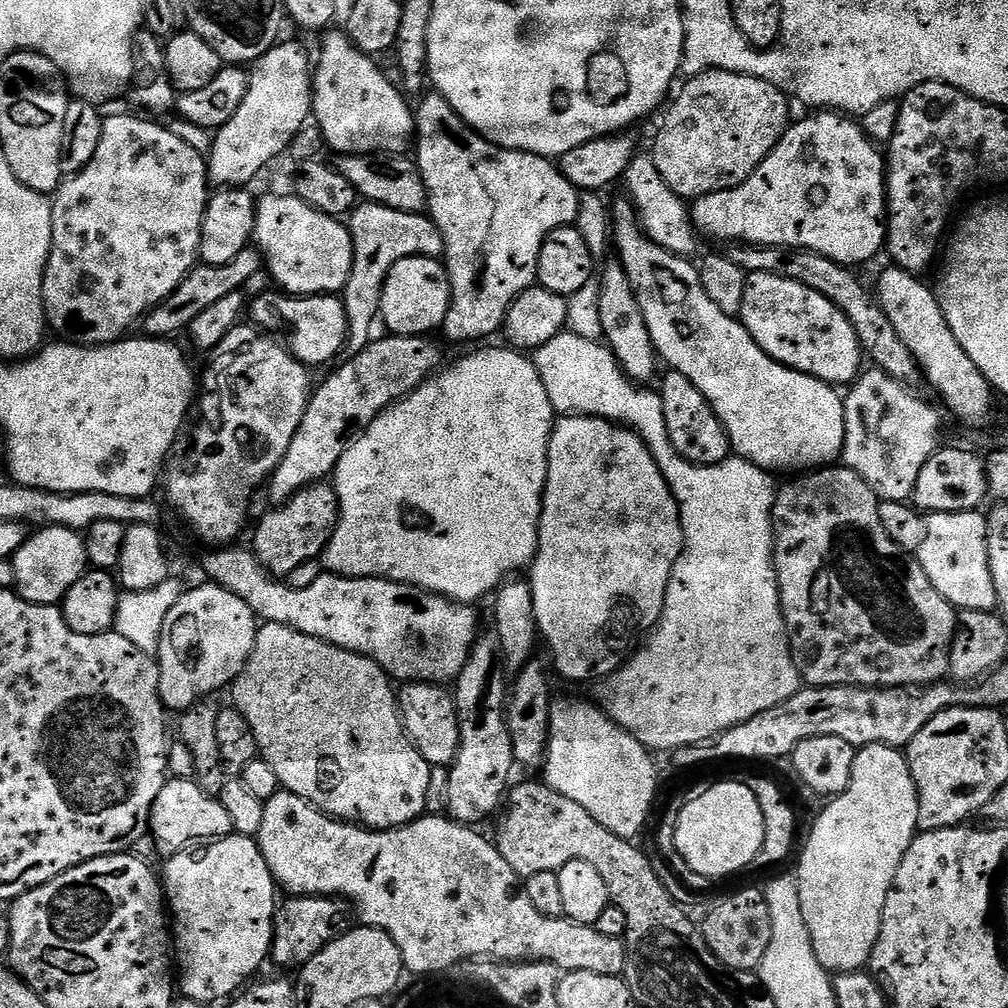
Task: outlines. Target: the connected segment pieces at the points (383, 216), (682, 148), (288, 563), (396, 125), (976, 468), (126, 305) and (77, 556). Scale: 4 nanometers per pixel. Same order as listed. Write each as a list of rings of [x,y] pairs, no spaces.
[[[361,203],[350,213],[350,231],[352,233],[352,269],[342,293],[346,318],[348,319],[349,353],[361,352],[373,339],[372,327],[380,320],[380,299],[386,274],[394,262],[411,256],[444,255],[444,235],[427,215],[415,212],[406,214],[402,210],[390,210],[381,204]]]
[[[709,70],[695,73],[691,78],[693,80],[686,81],[680,93],[675,93],[676,101],[674,96],[667,105],[669,108],[664,116],[664,129],[657,134],[650,150],[658,173],[670,190],[685,202],[695,202],[705,192],[721,192],[746,182],[746,178],[754,174],[756,167],[767,158],[770,150],[774,150],[776,143],[784,137],[785,130],[790,127],[789,97],[761,76]]]
[[[321,482],[310,484],[303,488],[296,495],[292,496],[286,504],[282,504],[271,509],[256,524],[256,537],[250,543],[251,551],[261,568],[270,576],[277,578],[287,578],[290,570],[295,570],[302,566],[302,562],[323,557],[324,549],[332,541],[332,535],[336,533],[336,523],[340,520],[340,499],[336,496],[335,487],[331,483]]]
[[[343,31],[331,32],[323,37],[325,40],[320,48],[320,61],[315,61],[312,77],[312,116],[315,127],[319,128],[324,136],[325,145],[341,156],[407,153],[416,135],[413,105],[410,106],[404,101],[405,93],[398,87],[397,81],[393,77],[392,81],[372,61],[375,59],[369,53],[360,51]]]
[[[941,447],[922,467],[916,489],[911,499],[921,513],[975,512],[988,495],[988,469],[986,460],[979,451],[967,452],[964,448]]]
[[[112,116],[104,120],[102,142],[94,150],[94,158],[76,176],[67,177],[54,193],[52,200],[52,249],[48,255],[48,265],[44,267],[44,319],[47,327],[57,332],[69,344],[82,344],[86,348],[99,348],[102,344],[115,344],[129,335],[132,327],[137,327],[152,309],[158,307],[190,274],[200,260],[200,231],[202,218],[208,205],[210,181],[205,157],[192,144],[187,144],[176,132],[163,128],[163,123],[140,116]]]
[[[46,526],[25,541],[13,556],[15,589],[24,600],[35,604],[61,603],[70,586],[81,579],[88,568],[88,552],[83,537],[70,528]]]

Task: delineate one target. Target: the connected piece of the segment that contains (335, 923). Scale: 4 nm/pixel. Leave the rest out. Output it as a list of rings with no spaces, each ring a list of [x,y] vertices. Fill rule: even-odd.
[[[294,896],[284,901],[277,907],[276,916],[272,920],[272,950],[270,953],[271,963],[281,964],[282,967],[288,968],[291,964],[302,966],[318,950],[322,950],[331,940],[337,940],[349,931],[348,916],[350,920],[350,908],[345,901],[331,896]]]

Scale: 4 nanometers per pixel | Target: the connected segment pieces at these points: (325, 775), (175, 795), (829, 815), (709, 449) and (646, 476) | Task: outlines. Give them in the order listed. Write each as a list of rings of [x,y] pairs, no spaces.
[[[261,623],[256,633],[256,645],[246,662],[246,666],[240,672],[240,677],[231,685],[231,703],[250,722],[250,730],[254,730],[254,738],[258,738],[259,759],[270,762],[274,774],[278,774],[278,782],[281,789],[286,792],[298,794],[307,804],[325,812],[326,815],[349,824],[358,824],[373,830],[387,830],[400,828],[403,824],[409,824],[412,820],[419,820],[425,815],[428,808],[428,791],[430,790],[430,778],[433,765],[422,758],[408,733],[404,731],[404,722],[400,719],[400,705],[398,692],[387,672],[375,664],[370,658],[359,656],[353,652],[342,650],[333,644],[322,642],[318,638],[310,638],[293,628],[287,628],[281,624]]]
[[[165,779],[158,798],[154,798],[152,813],[148,816],[148,832],[156,843],[156,851],[167,858],[185,851],[191,840],[211,842],[222,836],[233,835],[230,814],[222,802],[210,794],[206,794],[196,784],[195,779]]]
[[[867,744],[865,748],[857,751],[854,758],[854,770],[850,778],[850,786],[841,796],[829,799],[828,804],[820,812],[820,817],[816,820],[816,825],[812,828],[812,833],[808,836],[808,841],[804,844],[804,853],[800,856],[800,872],[798,879],[800,882],[800,897],[802,898],[802,918],[806,918],[806,930],[810,930],[810,942],[814,946],[814,954],[818,954],[818,962],[829,973],[839,974],[841,972],[859,972],[871,961],[872,951],[880,937],[880,927],[882,926],[882,914],[886,906],[888,891],[892,888],[894,878],[898,874],[898,866],[902,866],[902,858],[906,850],[912,845],[913,840],[918,835],[916,823],[918,822],[918,794],[914,786],[914,778],[910,774],[907,755],[899,748],[891,748],[885,744]]]
[[[665,371],[658,384],[658,391],[662,400],[662,408],[665,410],[666,430],[670,430],[670,438],[674,442],[674,450],[682,458],[686,458],[692,464],[717,464],[729,459],[730,441],[728,431],[724,429],[724,424],[714,414],[712,404],[686,378],[686,374]]]
[[[598,416],[557,419],[548,447],[548,478],[530,583],[543,643],[548,643],[552,660],[566,679],[600,682],[628,661],[642,637],[660,623],[670,574],[683,545],[680,506],[644,439],[631,428]]]

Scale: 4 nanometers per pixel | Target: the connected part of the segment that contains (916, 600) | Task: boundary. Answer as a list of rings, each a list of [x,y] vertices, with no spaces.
[[[825,466],[819,470],[800,474],[789,484],[781,483],[776,493],[774,513],[774,559],[776,581],[780,587],[780,609],[784,612],[784,628],[788,632],[788,645],[792,647],[792,661],[800,671],[801,681],[813,688],[903,688],[905,686],[931,686],[941,683],[949,675],[948,655],[958,623],[957,609],[926,578],[919,559],[903,552],[886,534],[880,517],[882,501],[871,486],[845,466]]]

